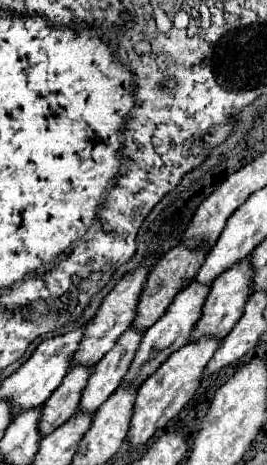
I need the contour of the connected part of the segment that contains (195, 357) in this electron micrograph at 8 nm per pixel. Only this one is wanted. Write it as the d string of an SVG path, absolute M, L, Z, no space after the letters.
M203 336L195 342L189 342L183 348L179 348L177 352L173 352L157 368L157 372L153 376L149 376L149 380L145 380L145 384L141 384L141 388L137 392L137 400L135 400L131 428L127 434L131 446L143 446L155 434L155 430L165 428L165 424L181 412L181 408L197 392L197 388L203 380L203 372L205 372L209 360L213 358L213 354L219 350L219 346L221 346L221 338L215 338L215 336Z

